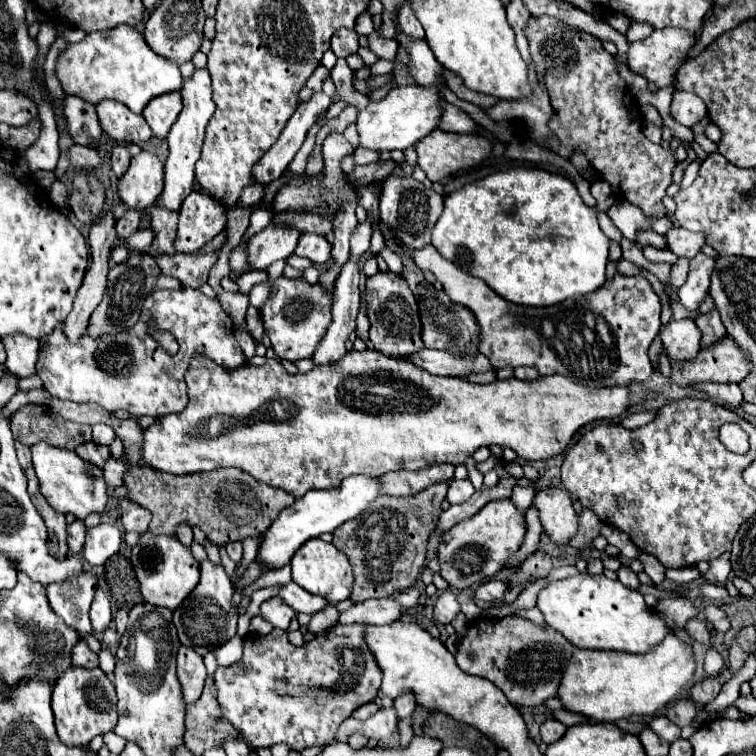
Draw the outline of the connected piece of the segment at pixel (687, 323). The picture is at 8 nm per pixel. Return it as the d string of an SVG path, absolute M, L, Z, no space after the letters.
M690 317L672 319L660 329L660 339L670 359L694 359L700 351L700 337L702 333Z

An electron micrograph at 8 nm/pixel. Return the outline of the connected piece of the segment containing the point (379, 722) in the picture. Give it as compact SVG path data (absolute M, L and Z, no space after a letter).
M390 707L390 709L378 709L378 713L372 715L370 719L366 719L366 721L358 721L354 717L348 717L340 725L336 741L348 741L350 735L360 733L366 739L376 739L378 743L384 743L384 741L388 741L396 733L398 721L400 719L398 719L394 707Z

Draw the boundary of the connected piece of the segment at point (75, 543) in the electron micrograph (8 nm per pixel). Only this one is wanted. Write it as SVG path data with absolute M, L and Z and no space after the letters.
M76 519L72 525L68 525L68 549L70 549L68 555L78 555L82 551L84 539L86 539L86 525L84 521Z

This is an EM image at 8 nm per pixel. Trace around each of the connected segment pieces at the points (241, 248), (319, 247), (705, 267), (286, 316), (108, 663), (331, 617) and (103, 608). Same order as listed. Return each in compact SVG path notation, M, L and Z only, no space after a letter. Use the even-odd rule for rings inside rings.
M248 241L238 245L230 253L230 269L234 269L234 273L248 273L248 271L252 271L250 263L248 263Z
M302 233L294 253L300 257L308 257L314 263L326 263L330 259L330 251L332 251L332 245L326 241L324 235Z
M698 253L690 261L690 275L688 281L678 289L680 303L688 311L696 311L698 305L704 301L708 287L710 287L710 273L714 269L714 259L706 257L704 253Z
M280 277L274 283L272 295L266 305L260 309L266 335L272 341L272 349L276 357L298 361L304 357L312 357L314 349L326 335L326 329L332 321L332 299L334 293L326 291L322 285L310 285L304 279L286 279Z
M102 649L98 657L100 657L100 669L104 669L106 675L112 675L114 673L114 665L116 665L114 655L108 649Z
M328 604L323 610L312 615L308 625L308 631L314 635L320 635L322 632L328 631L339 620L340 613L335 605Z
M98 589L96 595L94 595L92 609L90 609L90 619L92 619L92 629L96 633L102 633L112 621L112 603L102 589Z

